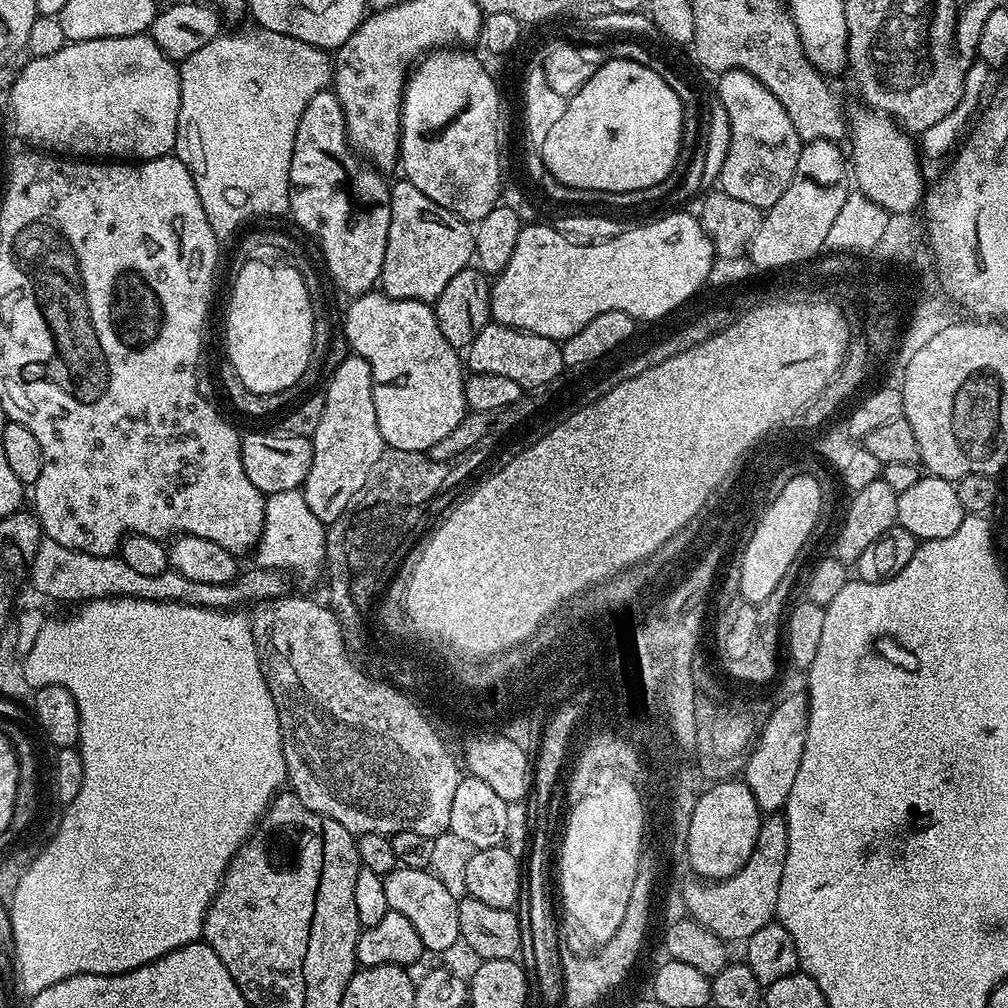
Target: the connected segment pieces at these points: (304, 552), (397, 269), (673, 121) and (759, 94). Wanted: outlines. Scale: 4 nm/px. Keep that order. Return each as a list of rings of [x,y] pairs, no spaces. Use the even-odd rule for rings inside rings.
[[[286,490],[271,493],[264,501],[264,532],[256,543],[255,563],[262,568],[279,569],[284,574],[293,572],[308,580],[311,576],[321,575],[325,567],[324,538],[326,526],[314,518],[314,510],[306,506],[303,491]]]
[[[397,180],[390,188],[390,234],[378,284],[391,300],[434,302],[446,290],[446,282],[473,263],[474,228],[469,221],[460,220],[446,210],[446,206],[438,206],[438,202],[426,198],[409,180]]]
[[[608,64],[608,68],[572,100],[572,108],[564,112],[564,120],[552,128],[548,144],[544,144],[544,156],[546,163],[552,164],[549,174],[566,186],[599,192],[633,192],[646,190],[670,174],[679,156],[682,138],[682,102],[665,77],[659,71],[644,72],[644,68],[636,68],[636,64]]]
[[[730,70],[719,73],[716,96],[730,120],[730,148],[719,176],[719,191],[750,202],[750,206],[767,210],[782,198],[786,186],[794,178],[798,166],[798,154],[802,141],[790,114],[786,114],[782,102],[746,70]]]

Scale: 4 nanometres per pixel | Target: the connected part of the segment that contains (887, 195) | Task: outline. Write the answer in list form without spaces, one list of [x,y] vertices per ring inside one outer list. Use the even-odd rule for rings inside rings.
[[[860,106],[853,116],[851,113],[850,140],[851,136],[850,172],[854,177],[854,184],[858,191],[880,206],[885,213],[915,213],[921,207],[924,199],[926,183],[924,184],[924,176],[920,173],[922,160],[918,155],[918,148],[913,137],[905,132],[895,120],[864,106]]]

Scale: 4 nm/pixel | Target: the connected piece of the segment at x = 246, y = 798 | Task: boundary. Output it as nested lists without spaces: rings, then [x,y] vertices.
[[[122,596],[113,599],[94,599],[81,603],[69,616],[64,616],[61,620],[48,618],[42,630],[38,633],[38,638],[34,641],[29,654],[26,656],[25,676],[26,682],[32,690],[42,686],[57,684],[70,694],[74,694],[76,705],[78,706],[78,718],[80,719],[80,739],[78,741],[78,751],[82,758],[82,790],[74,797],[74,802],[70,802],[63,809],[64,817],[60,820],[60,825],[56,828],[56,833],[52,836],[52,841],[48,845],[41,847],[33,862],[22,874],[21,881],[18,882],[18,888],[14,892],[13,898],[16,899],[16,907],[11,910],[13,946],[14,953],[14,976],[20,979],[20,992],[25,998],[37,996],[42,990],[54,986],[59,980],[65,980],[78,974],[106,974],[107,976],[117,976],[123,972],[134,970],[138,966],[146,966],[174,950],[178,950],[187,944],[197,943],[204,934],[204,919],[208,913],[209,906],[212,905],[212,899],[216,892],[224,883],[224,872],[228,864],[234,858],[234,854],[246,841],[249,836],[256,831],[260,819],[267,812],[273,800],[278,793],[285,787],[288,779],[286,770],[286,758],[280,745],[280,723],[278,722],[278,710],[274,706],[274,698],[268,689],[268,683],[264,677],[264,665],[260,655],[260,647],[256,645],[256,639],[252,633],[252,625],[247,615],[243,616],[240,610],[217,610],[215,608],[199,608],[184,604],[175,604],[170,601],[150,601],[137,600],[134,597]]]

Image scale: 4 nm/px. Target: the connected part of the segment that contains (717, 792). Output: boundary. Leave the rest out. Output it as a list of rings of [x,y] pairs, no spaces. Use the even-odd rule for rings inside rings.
[[[729,778],[713,783],[696,810],[690,839],[692,856],[687,867],[693,868],[697,877],[709,882],[730,878],[746,866],[758,838],[761,819],[758,802],[743,779]]]

